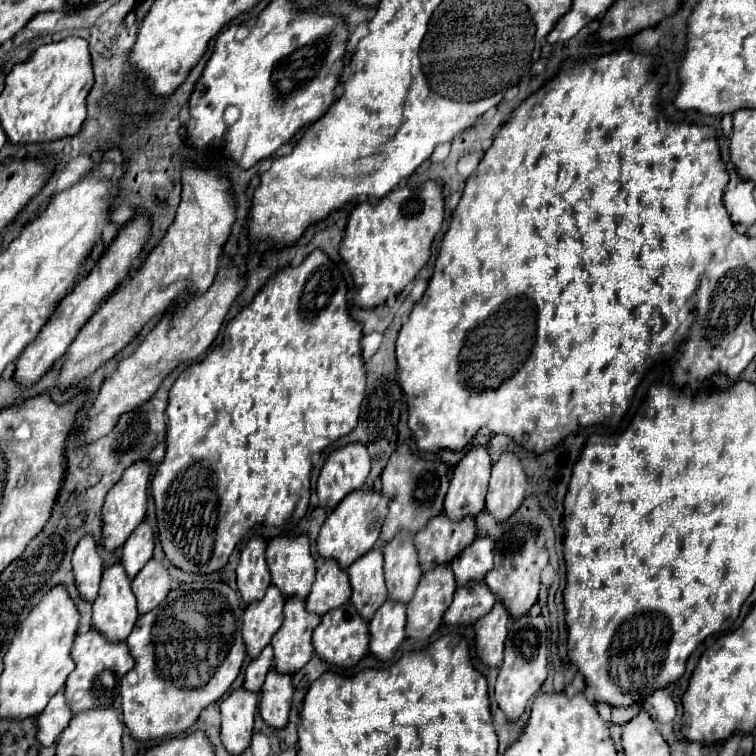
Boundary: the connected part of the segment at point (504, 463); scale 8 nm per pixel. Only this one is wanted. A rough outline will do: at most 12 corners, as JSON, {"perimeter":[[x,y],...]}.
{"perimeter":[[517,456],[493,464],[487,512],[507,522],[527,496]]}

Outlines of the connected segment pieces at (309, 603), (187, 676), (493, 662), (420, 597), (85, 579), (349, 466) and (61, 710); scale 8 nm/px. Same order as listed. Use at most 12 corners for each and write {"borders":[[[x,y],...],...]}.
{"borders":[[[335,560],[317,568],[307,610],[323,616],[349,602],[351,584]],[[187,582],[139,616],[133,740],[177,736],[245,660],[245,604]],[[501,602],[475,622],[477,658],[501,666],[509,612]],[[447,564],[423,574],[407,606],[407,638],[439,628],[457,584]],[[91,534],[73,552],[79,596],[97,598],[103,562]],[[361,444],[331,452],[317,480],[319,506],[361,490],[371,460]],[[63,692],[37,716],[37,740],[53,746],[73,716]]]}

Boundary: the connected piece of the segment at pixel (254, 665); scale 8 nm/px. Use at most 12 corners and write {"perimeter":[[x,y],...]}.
{"perimeter":[[267,646],[249,664],[243,688],[261,692],[273,666],[273,650]]}

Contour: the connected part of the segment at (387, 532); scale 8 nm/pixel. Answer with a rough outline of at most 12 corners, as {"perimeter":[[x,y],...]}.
{"perimeter":[[407,446],[381,474],[383,542],[443,512],[449,468]]}

